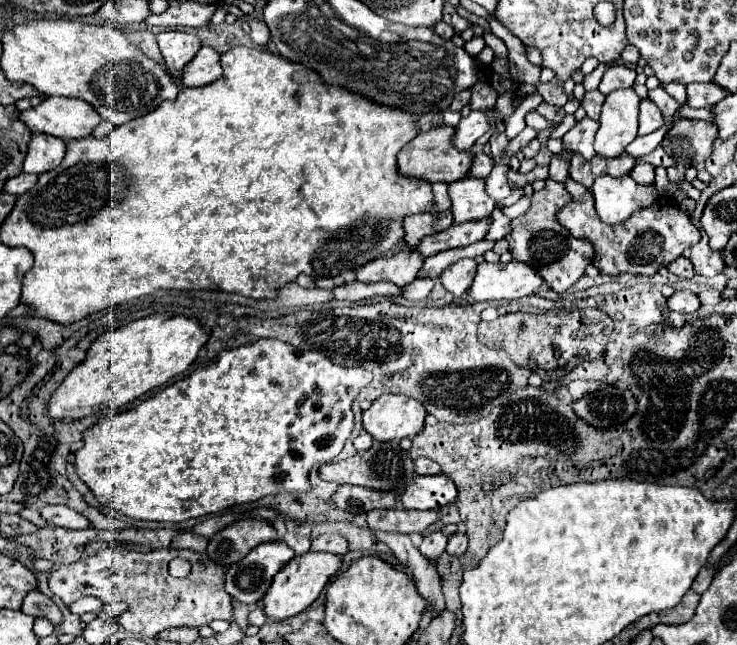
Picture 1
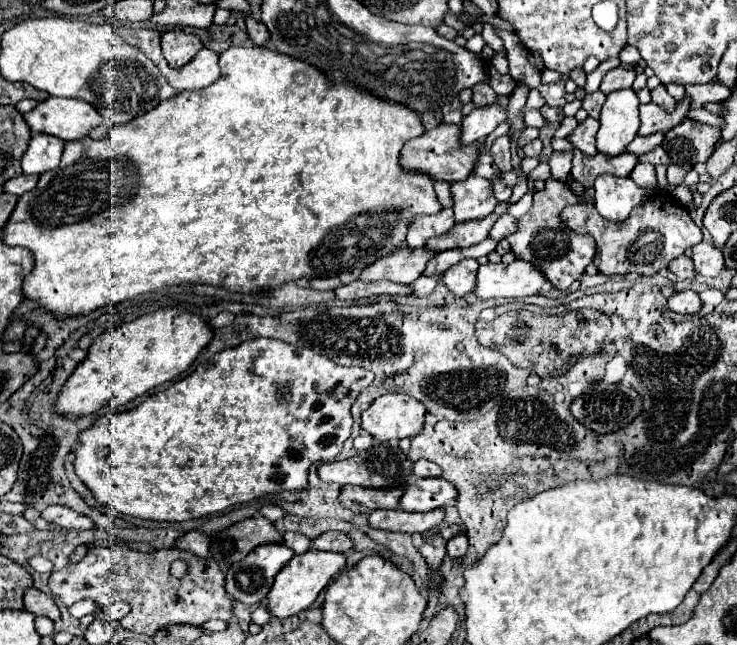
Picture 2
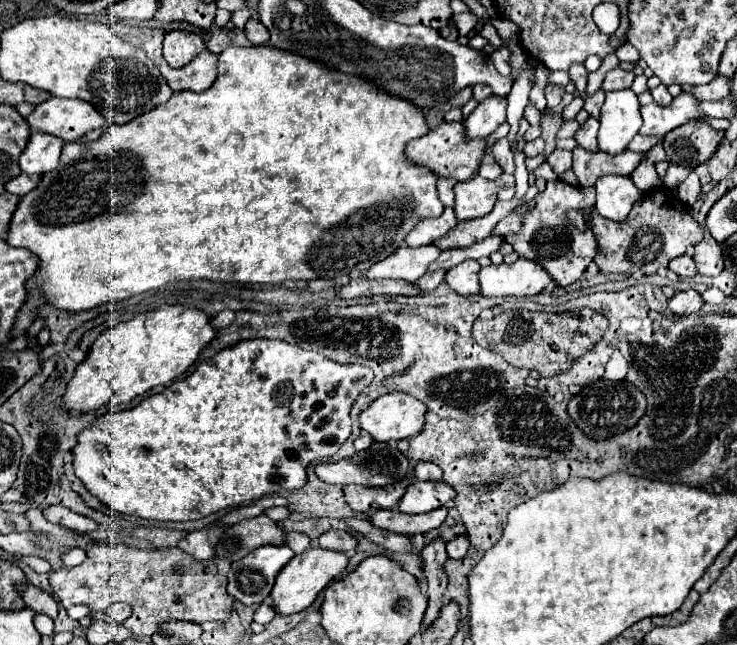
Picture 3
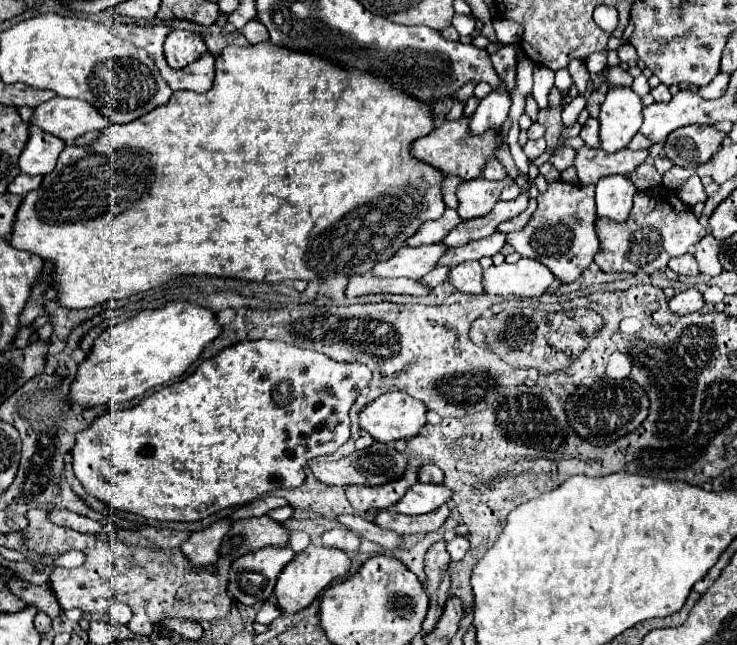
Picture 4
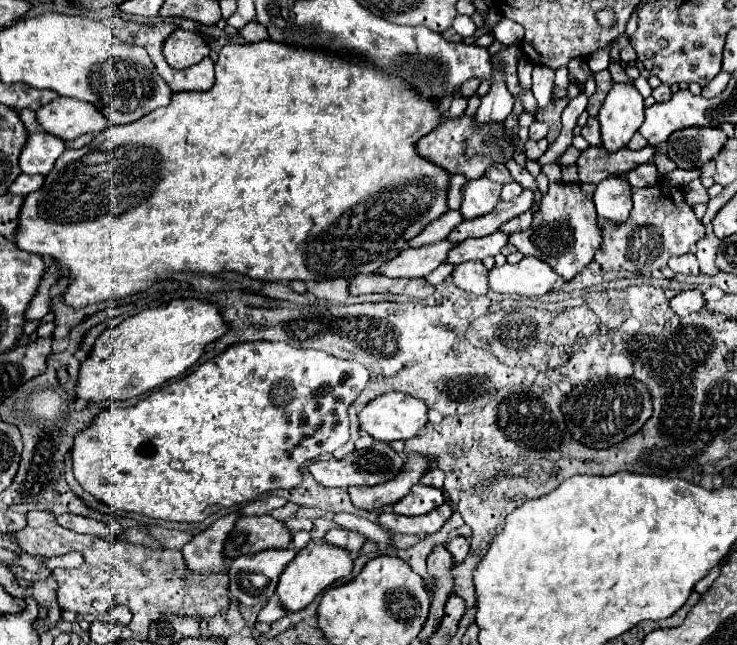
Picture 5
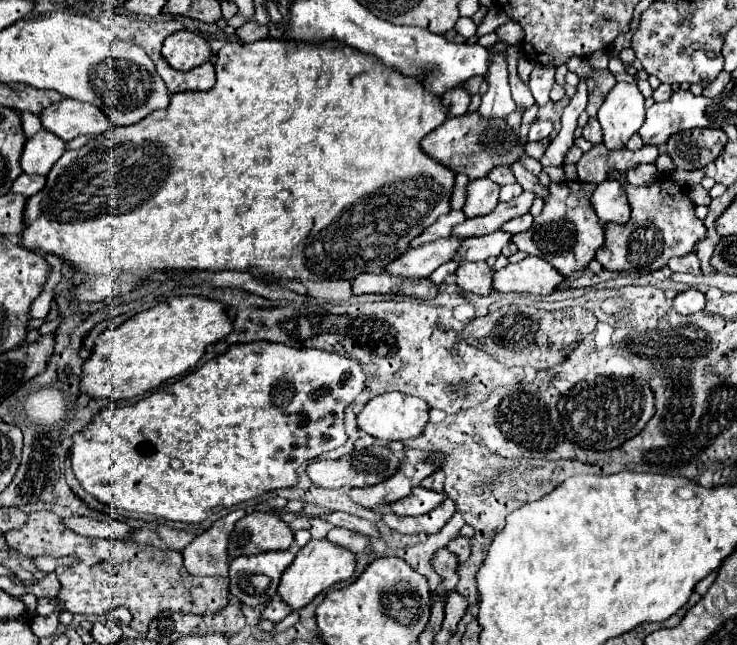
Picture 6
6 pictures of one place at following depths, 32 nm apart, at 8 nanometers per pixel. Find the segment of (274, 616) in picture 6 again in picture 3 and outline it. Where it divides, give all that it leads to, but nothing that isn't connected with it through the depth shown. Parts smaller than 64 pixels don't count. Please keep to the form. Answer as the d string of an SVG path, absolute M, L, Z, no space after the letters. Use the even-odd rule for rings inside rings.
M264 600L262 606L254 612L254 622L258 622L258 624L268 624L268 622L276 616L276 612L270 610L270 608L272 608L272 606L270 606L270 600Z

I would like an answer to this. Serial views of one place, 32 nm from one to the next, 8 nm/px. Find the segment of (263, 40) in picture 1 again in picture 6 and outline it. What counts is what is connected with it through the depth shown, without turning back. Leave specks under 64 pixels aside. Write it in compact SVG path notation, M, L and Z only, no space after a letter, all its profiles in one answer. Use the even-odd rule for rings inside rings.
M250 20L242 28L238 28L236 34L238 34L238 38L242 42L258 42L258 40L268 38L268 28L262 26L262 24L258 24L258 22L254 22L254 20Z

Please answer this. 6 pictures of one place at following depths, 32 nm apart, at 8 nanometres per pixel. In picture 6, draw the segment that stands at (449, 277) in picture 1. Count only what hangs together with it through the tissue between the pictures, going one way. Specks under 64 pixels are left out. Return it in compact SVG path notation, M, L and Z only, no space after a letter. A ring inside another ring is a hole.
M462 262L456 270L456 284L466 292L488 296L492 292L492 268L486 262Z

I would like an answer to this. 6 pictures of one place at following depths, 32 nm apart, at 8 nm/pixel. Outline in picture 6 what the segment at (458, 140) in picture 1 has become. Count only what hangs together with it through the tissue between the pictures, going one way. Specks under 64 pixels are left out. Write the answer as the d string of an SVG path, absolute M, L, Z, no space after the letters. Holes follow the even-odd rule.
M504 52L490 54L490 72L486 74L486 82L490 88L482 96L482 104L478 108L482 118L506 118L510 112L518 110L518 104L510 96Z

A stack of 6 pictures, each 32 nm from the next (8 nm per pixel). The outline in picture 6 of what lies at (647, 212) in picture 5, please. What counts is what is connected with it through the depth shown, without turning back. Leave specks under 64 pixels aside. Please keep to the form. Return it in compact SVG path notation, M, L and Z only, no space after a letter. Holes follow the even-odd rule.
M612 172L610 176L616 176L624 182L632 204L632 216L626 224L604 226L604 244L596 252L596 260L604 270L654 272L666 266L670 258L692 252L694 244L706 236L706 228L702 220L696 218L694 204L690 202L684 186L672 184L670 180L658 180L648 186L632 186L620 172Z

